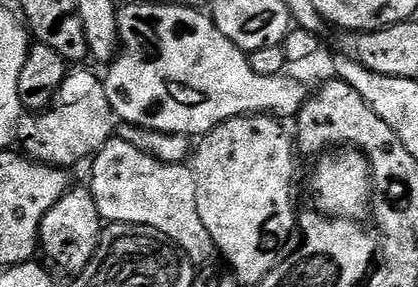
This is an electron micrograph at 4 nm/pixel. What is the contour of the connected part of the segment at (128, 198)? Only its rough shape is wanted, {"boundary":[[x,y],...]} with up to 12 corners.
{"boundary":[[118,136],[87,188],[106,223],[155,228],[201,268],[197,176]]}

